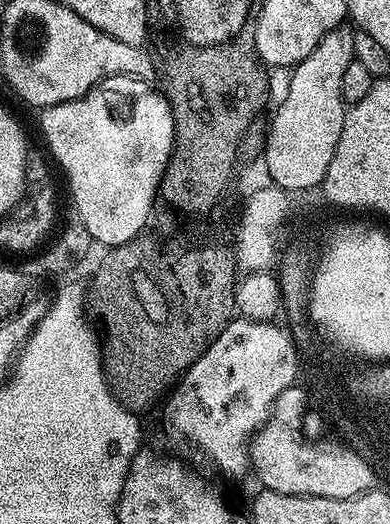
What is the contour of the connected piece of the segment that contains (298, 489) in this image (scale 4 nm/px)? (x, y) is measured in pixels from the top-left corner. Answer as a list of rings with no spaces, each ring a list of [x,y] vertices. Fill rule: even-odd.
[[[294,384],[282,392],[275,400],[273,411],[269,413],[269,420],[261,427],[259,433],[252,439],[249,452],[252,473],[264,489],[283,492],[287,496],[303,496],[304,498],[357,498],[361,494],[368,494],[374,489],[373,466],[368,466],[353,450],[340,441],[325,442],[326,440],[310,440],[306,438],[301,428],[301,420],[307,413],[305,394],[300,385]]]

